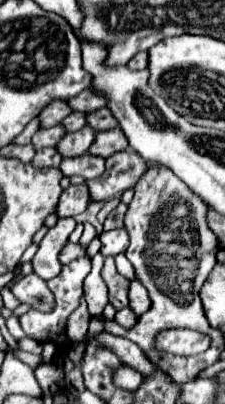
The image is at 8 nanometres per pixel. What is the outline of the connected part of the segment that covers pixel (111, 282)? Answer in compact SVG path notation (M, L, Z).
M105 257L105 265L103 265L103 271L101 271L101 277L109 287L109 303L113 303L115 309L127 307L129 305L129 299L127 299L129 281L123 275L117 273L113 257Z

